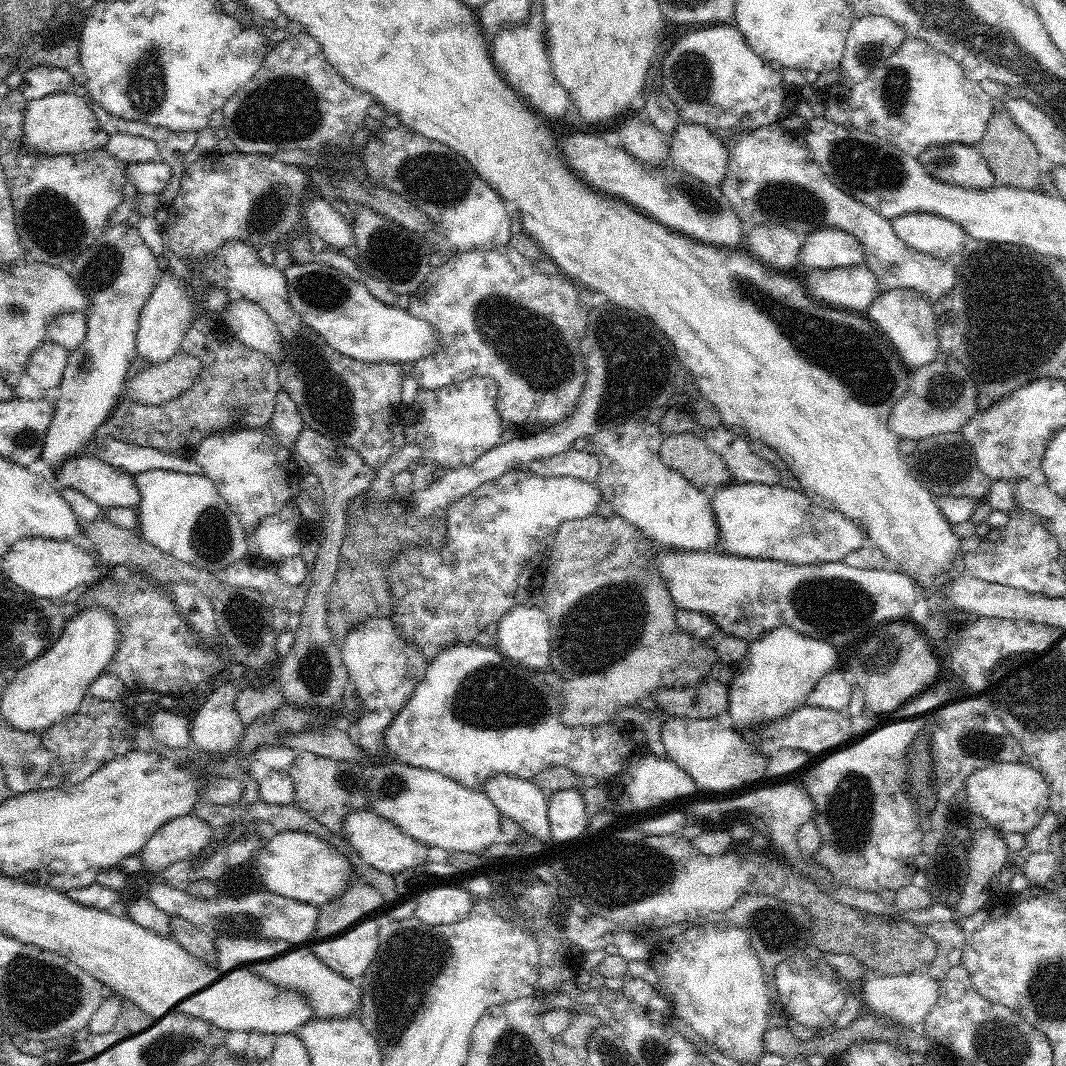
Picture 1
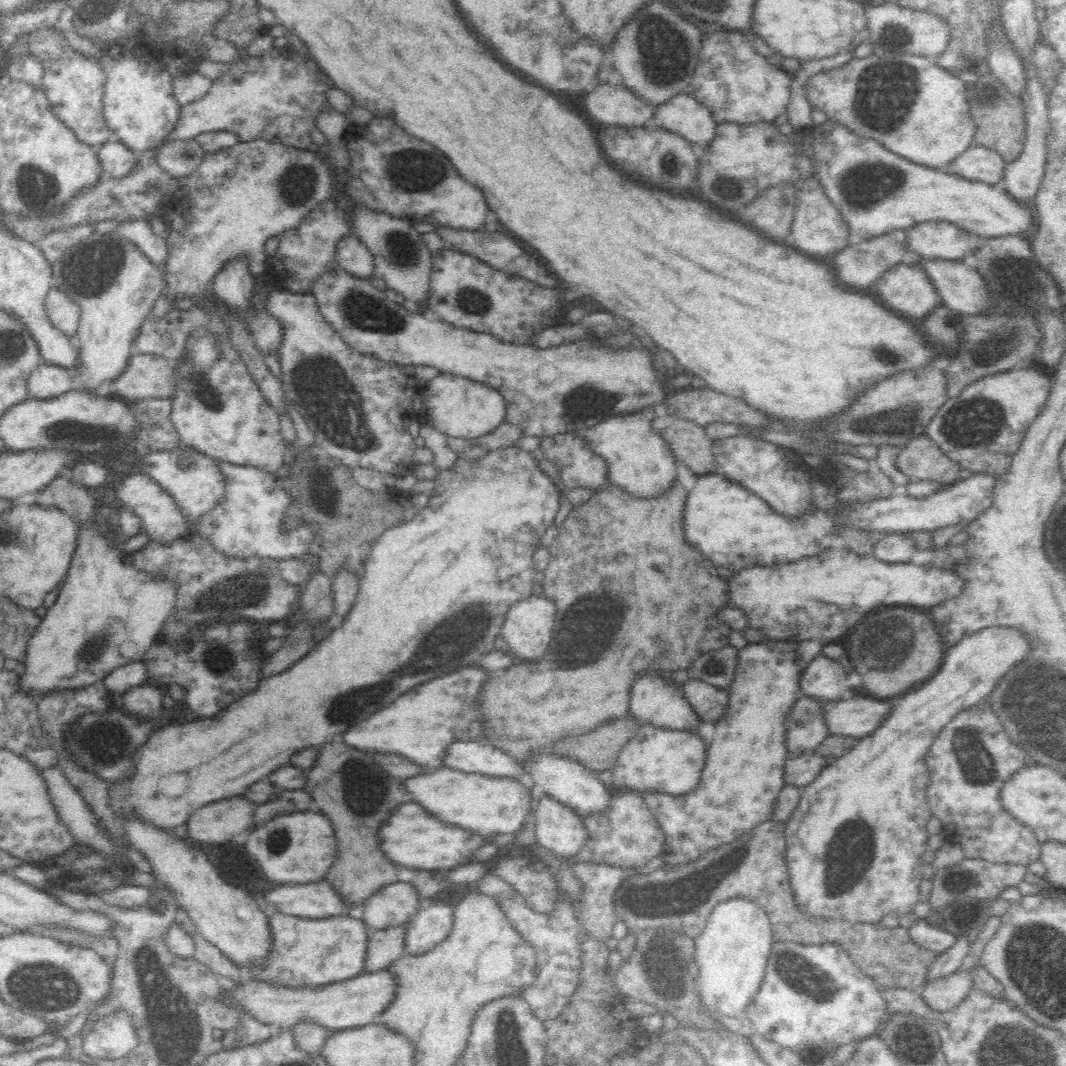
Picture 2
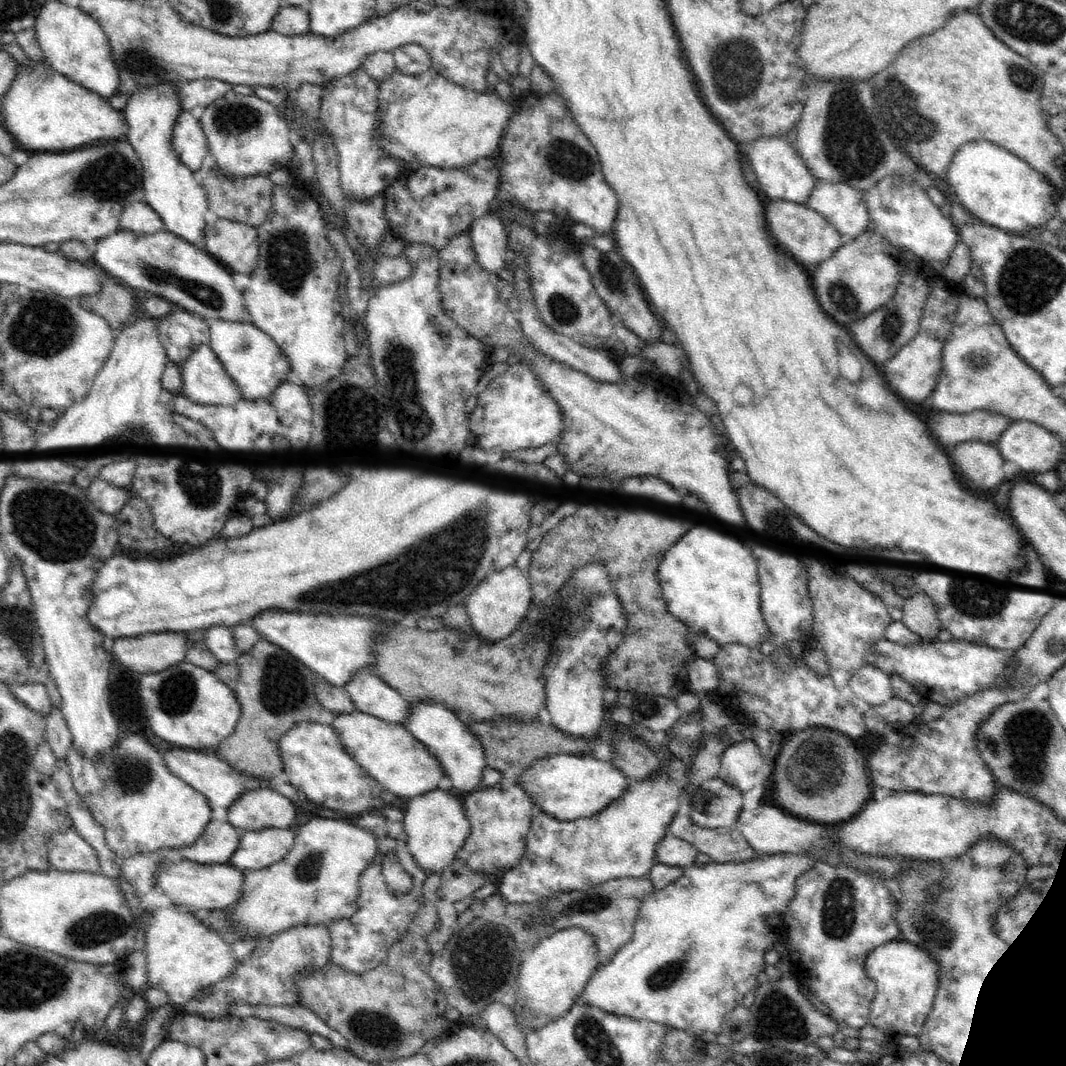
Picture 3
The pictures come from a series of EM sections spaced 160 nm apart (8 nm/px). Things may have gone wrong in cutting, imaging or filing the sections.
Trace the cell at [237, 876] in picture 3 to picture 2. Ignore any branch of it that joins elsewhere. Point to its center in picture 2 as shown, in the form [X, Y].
[337, 1007]

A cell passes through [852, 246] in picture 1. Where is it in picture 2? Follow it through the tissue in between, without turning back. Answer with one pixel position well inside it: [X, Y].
[819, 228]

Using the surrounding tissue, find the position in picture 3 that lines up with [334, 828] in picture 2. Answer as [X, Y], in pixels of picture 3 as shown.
[233, 709]

